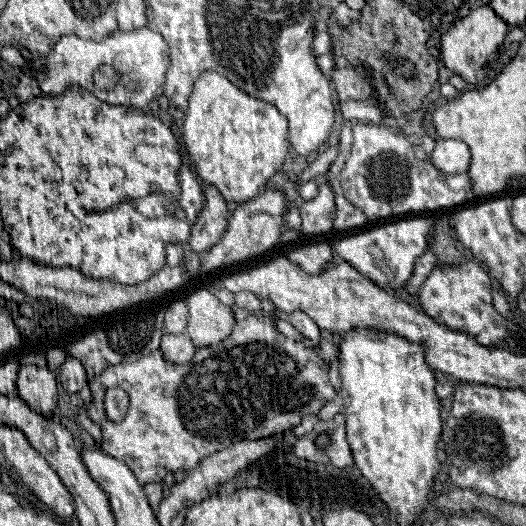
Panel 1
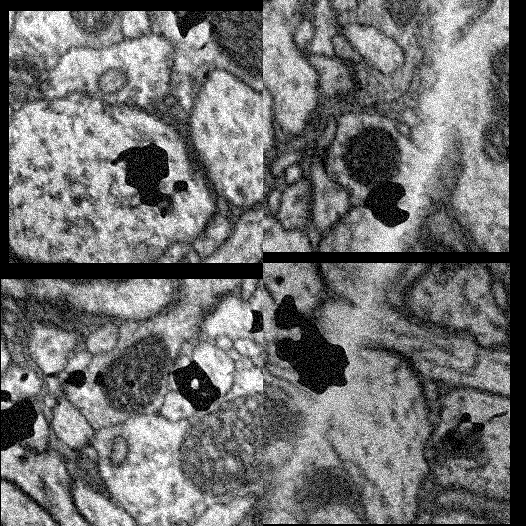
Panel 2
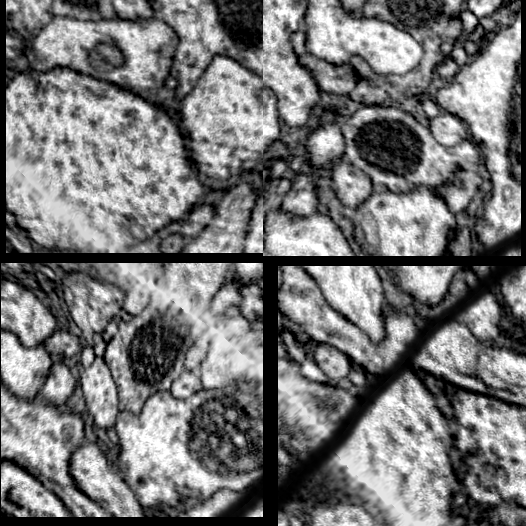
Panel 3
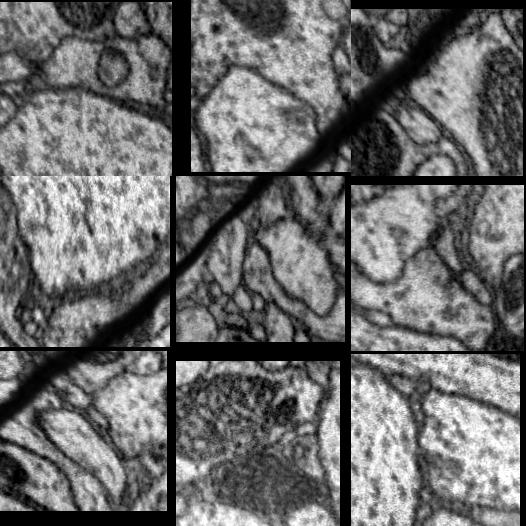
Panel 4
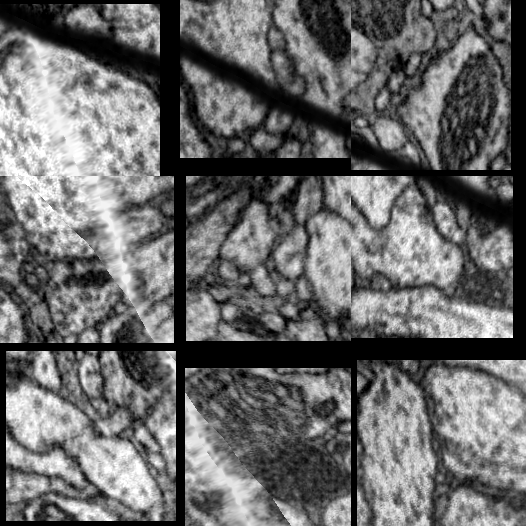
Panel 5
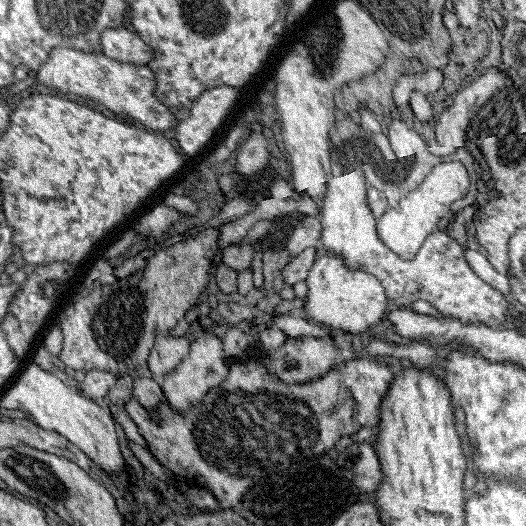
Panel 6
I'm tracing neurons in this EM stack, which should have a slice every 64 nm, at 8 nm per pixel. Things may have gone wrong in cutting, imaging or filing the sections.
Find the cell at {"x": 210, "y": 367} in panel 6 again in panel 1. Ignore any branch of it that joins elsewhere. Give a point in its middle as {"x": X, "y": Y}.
{"x": 210, "y": 321}

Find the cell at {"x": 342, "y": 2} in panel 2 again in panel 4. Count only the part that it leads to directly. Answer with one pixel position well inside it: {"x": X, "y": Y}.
{"x": 386, "y": 30}

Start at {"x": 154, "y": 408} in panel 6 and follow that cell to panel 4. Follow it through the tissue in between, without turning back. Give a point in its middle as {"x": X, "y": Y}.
{"x": 149, "y": 363}

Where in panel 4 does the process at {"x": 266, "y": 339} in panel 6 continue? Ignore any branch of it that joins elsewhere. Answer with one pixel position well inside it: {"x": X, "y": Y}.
{"x": 257, "y": 331}

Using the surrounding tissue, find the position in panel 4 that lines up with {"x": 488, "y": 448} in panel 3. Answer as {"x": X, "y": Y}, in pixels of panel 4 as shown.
{"x": 453, "y": 447}

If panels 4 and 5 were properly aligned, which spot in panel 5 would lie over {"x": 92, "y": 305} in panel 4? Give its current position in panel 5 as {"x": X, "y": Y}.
{"x": 92, "y": 269}

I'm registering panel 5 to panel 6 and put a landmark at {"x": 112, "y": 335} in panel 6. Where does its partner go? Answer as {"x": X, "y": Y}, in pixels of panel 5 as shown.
{"x": 141, "y": 358}

